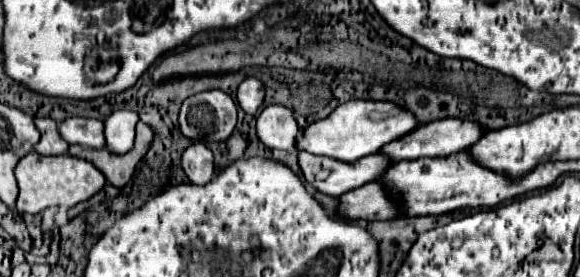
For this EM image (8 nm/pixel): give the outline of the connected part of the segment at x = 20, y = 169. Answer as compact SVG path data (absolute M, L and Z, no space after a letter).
M36 151L22 157L16 165L16 179L20 195L16 199L16 209L20 215L24 213L42 213L48 207L74 207L90 197L94 197L106 183L104 175L90 163L80 157L72 155L56 155L56 157L44 157Z

